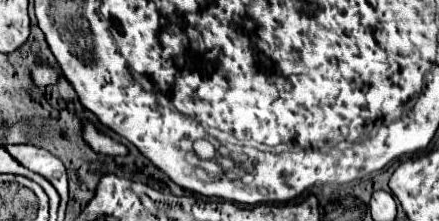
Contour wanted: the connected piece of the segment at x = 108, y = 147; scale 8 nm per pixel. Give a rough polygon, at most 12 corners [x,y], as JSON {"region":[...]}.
{"region":[[84,121],[84,139],[98,153],[120,155],[122,143],[98,133]]}

